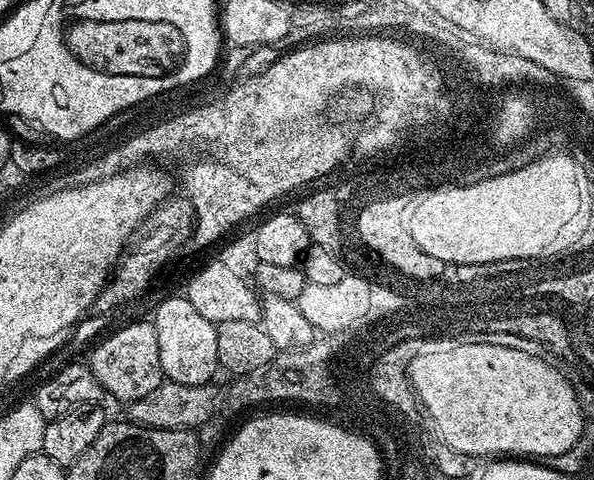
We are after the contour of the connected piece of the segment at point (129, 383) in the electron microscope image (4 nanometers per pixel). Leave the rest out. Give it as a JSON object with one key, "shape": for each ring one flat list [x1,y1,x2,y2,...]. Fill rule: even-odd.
{"shape":[[151,321,132,322,121,330,113,332,109,338,104,338,92,350,92,355,86,358,94,376,105,395,110,399,117,398,121,404,140,402,150,392,154,392,165,381,162,372,162,360,158,360,158,336,156,327]]}

